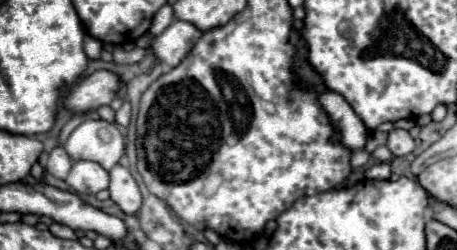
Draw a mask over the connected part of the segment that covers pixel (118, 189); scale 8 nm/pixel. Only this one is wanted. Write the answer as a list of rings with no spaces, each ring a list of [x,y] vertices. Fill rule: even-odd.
[[[116,164],[112,170],[110,170],[110,198],[114,204],[120,206],[120,210],[124,214],[136,214],[142,206],[142,194],[140,194],[140,188],[134,180],[134,176],[130,174],[128,168]]]

